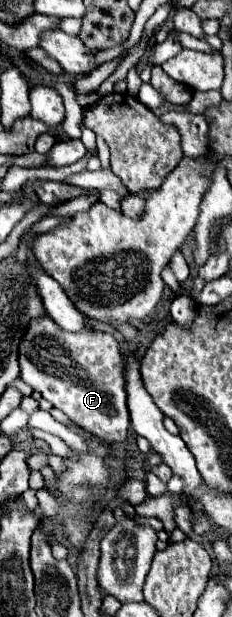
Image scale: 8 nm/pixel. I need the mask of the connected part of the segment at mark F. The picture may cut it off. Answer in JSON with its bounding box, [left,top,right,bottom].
[19,315,129,443]

